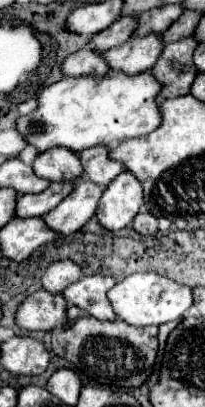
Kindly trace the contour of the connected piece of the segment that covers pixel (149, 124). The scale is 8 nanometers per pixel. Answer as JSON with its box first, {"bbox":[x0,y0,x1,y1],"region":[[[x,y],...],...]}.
{"bbox":[16,72,162,154],"region":[[[108,72],[102,78],[62,78],[40,92],[34,112],[18,116],[16,130],[38,154],[54,146],[64,146],[76,154],[92,146],[116,146],[126,138],[146,136],[160,126],[162,114],[156,102],[158,92],[158,80],[150,72],[138,76]]]}

